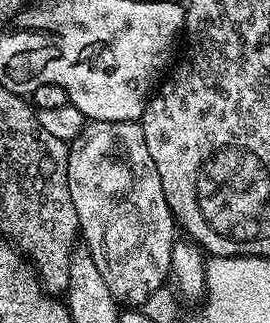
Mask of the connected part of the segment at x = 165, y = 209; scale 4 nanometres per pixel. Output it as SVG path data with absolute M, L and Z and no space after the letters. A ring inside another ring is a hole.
M88 120L83 127L83 134L70 142L67 150L67 182L69 183L69 195L73 207L77 211L79 220L79 232L82 244L88 254L97 265L97 271L101 271L101 279L105 279L105 287L109 287L109 295L118 301L123 307L146 306L150 297L156 296L163 285L163 280L168 280L171 271L171 251L177 240L177 222L171 213L169 203L165 199L165 191L161 183L161 175L157 175L157 167L153 163L153 155L149 155L149 147L145 147L145 135L139 121L92 121Z

